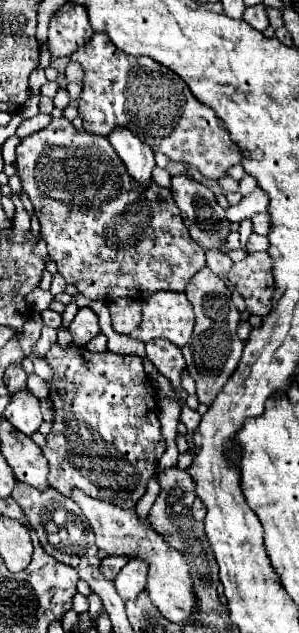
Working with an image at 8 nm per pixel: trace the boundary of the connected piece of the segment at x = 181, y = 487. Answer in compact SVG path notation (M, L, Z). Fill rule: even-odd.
M169 468L159 474L159 484L163 490L157 496L153 508L147 516L149 526L157 534L161 534L169 546L173 546L175 550L179 550L183 554L183 558L191 566L191 580L193 580L195 594L199 594L201 588L205 588L205 584L219 584L219 576L217 576L217 562L215 562L213 550L209 548L209 540L205 536L203 522L197 522L191 514L191 506L195 500L193 478L187 472L181 472L177 468Z

